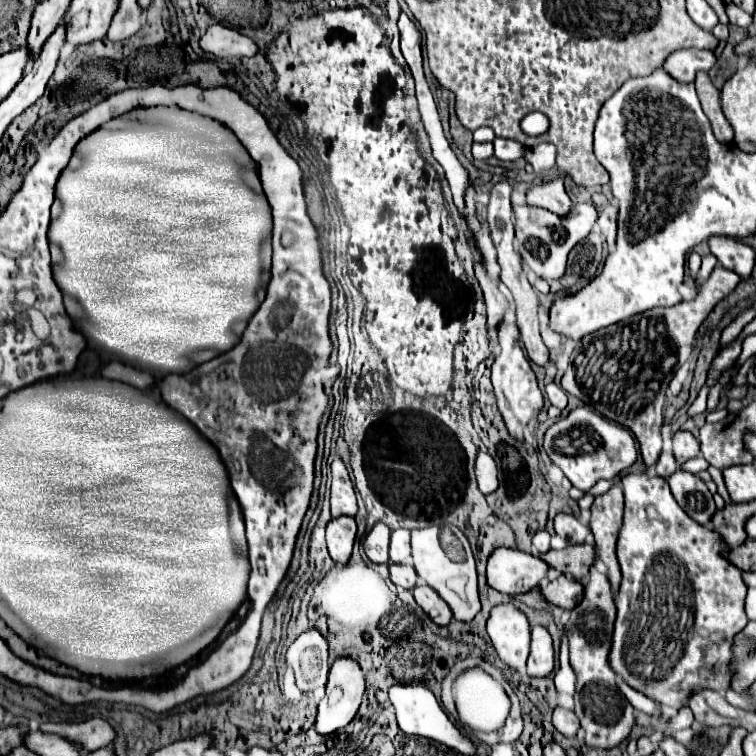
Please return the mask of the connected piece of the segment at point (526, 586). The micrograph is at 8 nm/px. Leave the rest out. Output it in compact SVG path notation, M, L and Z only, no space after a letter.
M496 548L486 564L486 582L502 594L520 594L538 586L548 566L534 554Z

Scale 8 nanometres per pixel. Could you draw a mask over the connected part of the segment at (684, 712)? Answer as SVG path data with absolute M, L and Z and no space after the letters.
M687 706L682 707L682 710L668 723L665 736L673 736L677 731L690 728L694 721L694 715L691 709Z

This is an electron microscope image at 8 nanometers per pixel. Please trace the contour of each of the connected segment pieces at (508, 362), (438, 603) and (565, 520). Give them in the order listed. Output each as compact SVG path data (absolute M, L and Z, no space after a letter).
M502 322L498 326L498 340L500 340L500 356L494 360L492 364L492 386L494 386L494 394L498 398L498 410L504 418L504 424L510 432L512 438L516 438L518 442L524 442L524 428L526 424L532 420L532 416L536 412L542 410L544 406L544 396L536 384L536 376L530 368L528 358L524 356L524 350L520 346L520 332L516 324L506 324Z
M416 584L416 588L412 590L414 600L418 602L418 606L438 624L438 626L446 626L452 620L452 612L448 608L448 604L428 586L428 584Z
M558 514L554 518L554 528L556 534L566 540L566 544L582 544L588 534L588 528L584 528L572 514Z

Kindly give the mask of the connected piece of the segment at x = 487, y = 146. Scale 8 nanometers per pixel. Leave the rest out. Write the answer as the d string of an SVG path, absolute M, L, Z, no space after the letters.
M474 142L472 154L474 154L476 160L486 160L494 154L494 146L492 146L492 142Z

